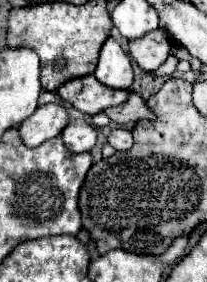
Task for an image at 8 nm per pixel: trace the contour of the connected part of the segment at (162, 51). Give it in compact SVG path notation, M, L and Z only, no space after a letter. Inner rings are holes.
M154 29L144 37L130 41L130 55L144 71L156 71L170 53L170 41L162 29Z

